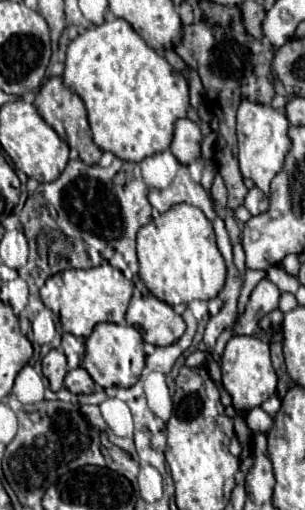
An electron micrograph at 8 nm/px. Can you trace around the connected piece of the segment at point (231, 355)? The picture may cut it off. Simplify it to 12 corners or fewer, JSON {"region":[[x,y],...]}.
{"region":[[232,337],[222,383],[236,411],[276,393],[264,339]]}

